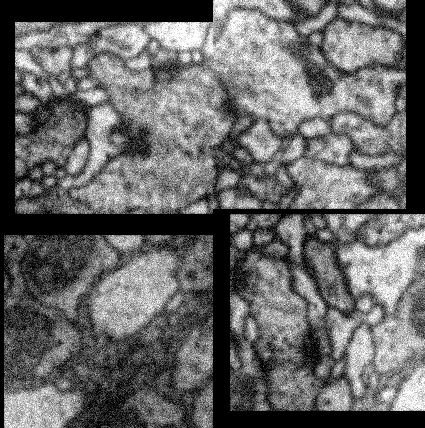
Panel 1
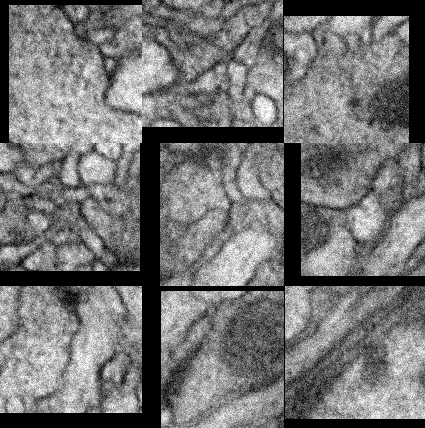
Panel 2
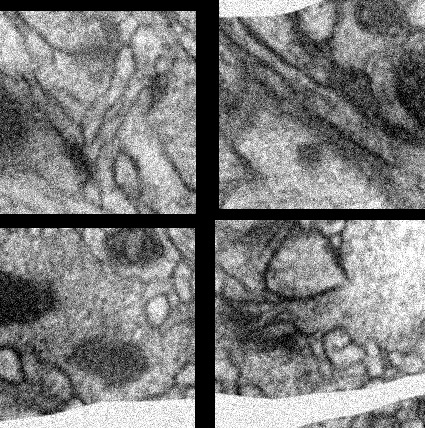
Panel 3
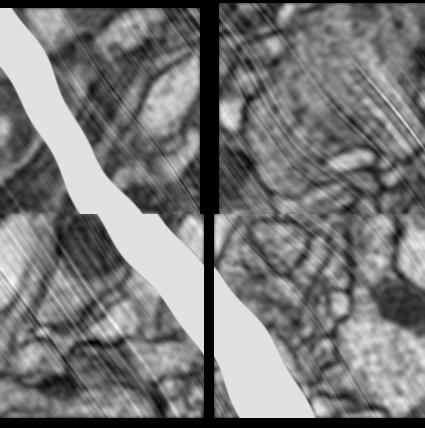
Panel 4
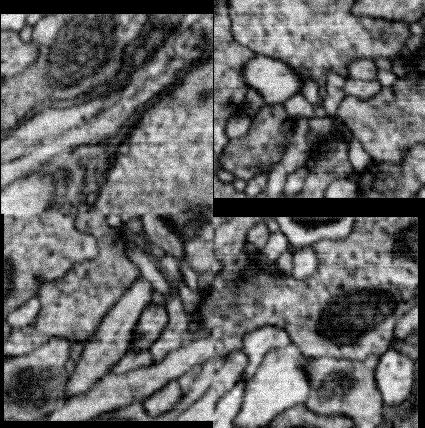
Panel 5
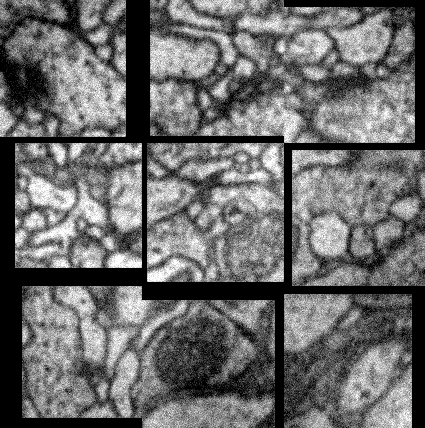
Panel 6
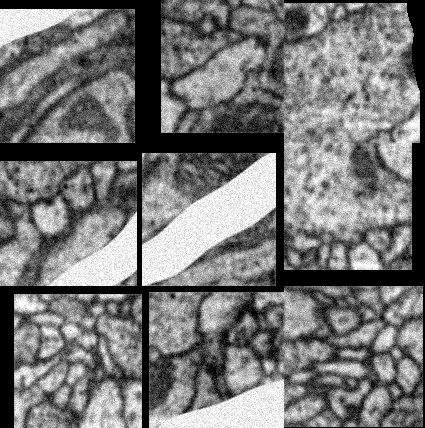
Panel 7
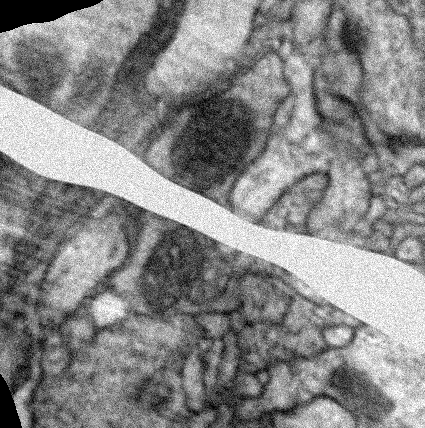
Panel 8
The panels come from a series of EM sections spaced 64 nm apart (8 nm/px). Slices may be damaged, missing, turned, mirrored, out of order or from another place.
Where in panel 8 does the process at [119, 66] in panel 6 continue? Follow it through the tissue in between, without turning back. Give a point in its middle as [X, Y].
[321, 424]

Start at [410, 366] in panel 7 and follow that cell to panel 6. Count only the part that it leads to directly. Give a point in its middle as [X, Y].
[271, 160]

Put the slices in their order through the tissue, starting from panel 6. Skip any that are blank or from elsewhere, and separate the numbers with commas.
6, 1, 8, 4, 7, 2, 3, 5

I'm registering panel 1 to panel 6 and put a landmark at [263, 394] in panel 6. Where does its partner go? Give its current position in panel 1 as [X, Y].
[82, 383]

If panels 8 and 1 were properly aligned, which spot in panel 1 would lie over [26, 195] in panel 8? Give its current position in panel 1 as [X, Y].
[177, 371]

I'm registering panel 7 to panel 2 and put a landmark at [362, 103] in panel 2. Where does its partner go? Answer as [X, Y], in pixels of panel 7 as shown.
[376, 58]

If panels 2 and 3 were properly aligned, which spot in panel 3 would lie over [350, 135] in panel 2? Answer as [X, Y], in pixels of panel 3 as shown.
[57, 323]

